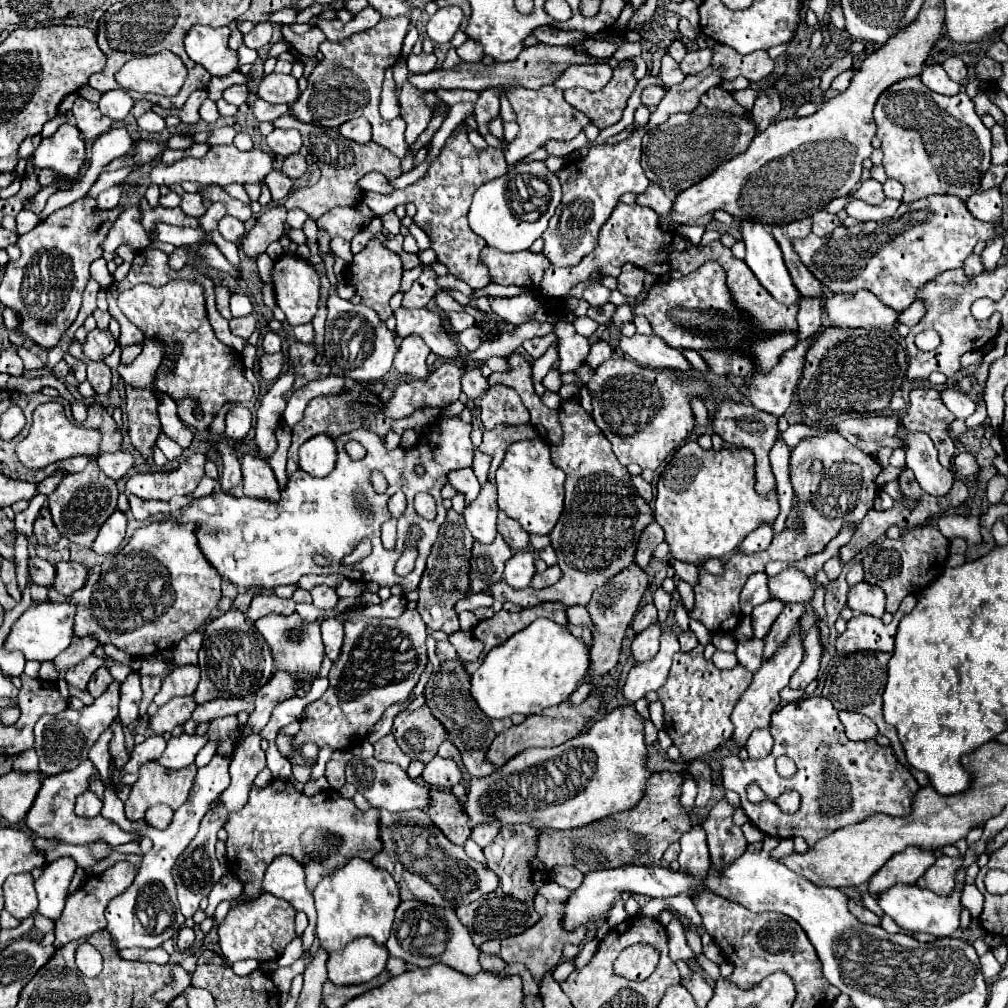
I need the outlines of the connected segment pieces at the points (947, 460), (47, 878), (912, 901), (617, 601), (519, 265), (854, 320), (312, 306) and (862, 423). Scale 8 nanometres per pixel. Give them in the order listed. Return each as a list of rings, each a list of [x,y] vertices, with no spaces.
[[[917,387],[911,391],[909,409],[903,417],[903,423],[907,423],[907,429],[921,429],[935,441],[935,447],[939,449],[939,461],[947,469],[953,469],[955,445],[951,437],[945,437],[945,429],[953,421],[955,415],[949,413],[941,401],[941,393],[935,387]]]
[[[59,857],[53,863],[49,863],[41,877],[35,881],[35,889],[39,895],[39,907],[37,911],[49,919],[57,919],[63,911],[67,887],[71,883],[71,877],[77,869],[77,863],[71,857]]]
[[[963,865],[955,875],[955,889],[951,895],[935,895],[927,889],[921,889],[917,885],[895,885],[887,893],[877,897],[877,903],[881,905],[883,913],[887,913],[901,929],[915,933],[931,933],[935,937],[951,937],[959,929],[959,915],[961,915],[961,890],[965,883],[966,866]]]
[[[631,565],[631,569],[625,569],[623,573],[619,573],[619,577],[613,577],[611,581],[607,581],[607,585],[603,585],[603,589],[597,589],[595,597],[591,597],[591,601],[587,605],[587,611],[593,619],[593,623],[597,625],[597,631],[593,633],[589,675],[593,675],[593,677],[607,675],[617,665],[625,629],[631,625],[631,621],[633,621],[633,617],[639,609],[639,601],[641,601],[645,589],[647,589],[645,571],[639,569],[637,565]]]
[[[483,247],[481,261],[487,265],[491,281],[499,285],[517,285],[527,291],[541,291],[541,281],[547,267],[553,263],[543,257],[541,251],[519,251],[519,253],[501,253],[491,247]]]
[[[861,289],[853,295],[837,293],[827,297],[825,309],[827,323],[837,327],[897,327],[901,315],[867,289]]]
[[[295,253],[281,255],[271,271],[273,287],[275,287],[275,301],[277,307],[285,313],[289,325],[303,325],[309,323],[317,313],[317,301],[319,301],[319,275],[315,267],[307,261],[297,257]]]
[[[871,415],[843,419],[837,423],[837,431],[865,455],[875,455],[881,447],[899,447],[895,437],[897,425],[897,415]]]

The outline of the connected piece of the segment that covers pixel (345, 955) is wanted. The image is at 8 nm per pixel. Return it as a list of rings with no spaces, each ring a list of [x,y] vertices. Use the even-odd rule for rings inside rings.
[[[371,937],[353,941],[343,953],[331,953],[327,959],[327,979],[333,985],[355,985],[377,977],[389,955],[383,945],[375,945]]]

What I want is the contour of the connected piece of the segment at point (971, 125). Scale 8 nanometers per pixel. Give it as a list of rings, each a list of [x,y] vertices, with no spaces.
[[[907,77],[897,81],[885,93],[879,95],[875,103],[875,123],[877,139],[881,141],[885,173],[905,187],[905,203],[923,199],[933,193],[955,195],[965,201],[981,189],[981,177],[991,167],[991,133],[981,123],[975,105],[967,93],[957,93],[953,97],[939,95],[927,89],[919,77]]]

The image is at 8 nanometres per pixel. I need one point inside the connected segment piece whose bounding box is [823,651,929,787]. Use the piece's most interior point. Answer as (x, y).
(856, 682)

